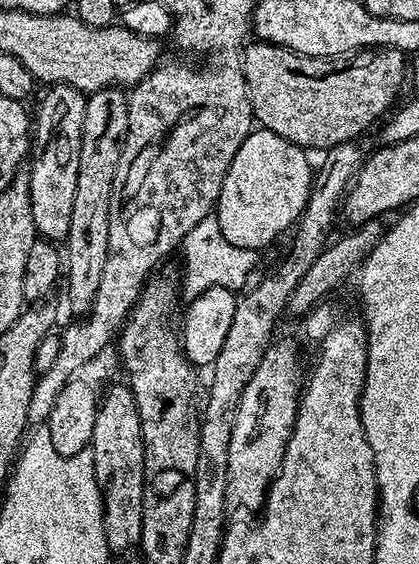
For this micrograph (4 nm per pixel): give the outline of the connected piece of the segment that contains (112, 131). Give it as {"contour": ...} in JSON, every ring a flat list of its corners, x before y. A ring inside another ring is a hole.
{"contour":[[100,88,97,92,88,93,83,118,83,138,79,150,79,182,75,182,75,206,71,206,69,235,63,241,63,264,67,269,67,280,69,276,69,308,77,318,93,311,95,294,99,294,99,281,103,279,103,262,107,262,109,211,115,170,119,166,121,147,125,145,125,135,129,126,129,97,122,89]]}

